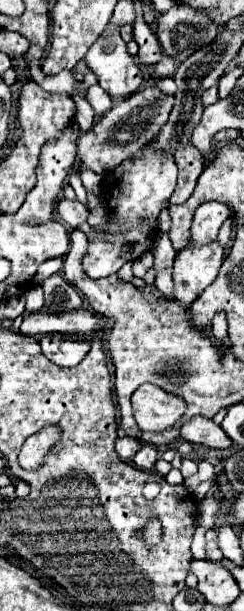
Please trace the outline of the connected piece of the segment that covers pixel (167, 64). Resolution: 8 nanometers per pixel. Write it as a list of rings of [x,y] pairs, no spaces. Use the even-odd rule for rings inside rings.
[[[163,56],[163,60],[153,70],[153,78],[169,78],[169,76],[173,76],[175,68],[177,68],[175,60],[169,56]]]

